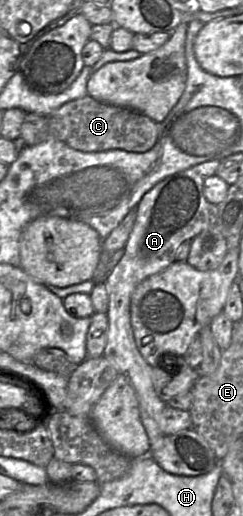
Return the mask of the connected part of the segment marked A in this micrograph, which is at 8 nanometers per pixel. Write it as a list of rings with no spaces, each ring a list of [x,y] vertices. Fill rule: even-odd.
[[[219,160],[207,161],[169,176],[157,183],[142,197],[136,207],[136,220],[123,249],[123,256],[105,281],[109,302],[107,310],[108,334],[103,356],[117,369],[119,374],[126,375],[132,384],[139,402],[140,419],[148,435],[151,448],[160,438],[165,436],[160,428],[160,416],[167,404],[155,392],[152,381],[153,368],[145,361],[137,349],[131,326],[131,297],[138,285],[146,278],[163,271],[176,262],[177,252],[185,241],[191,241],[201,232],[215,225],[218,206],[210,203],[205,198],[204,182],[208,177],[216,174],[219,164]]]

